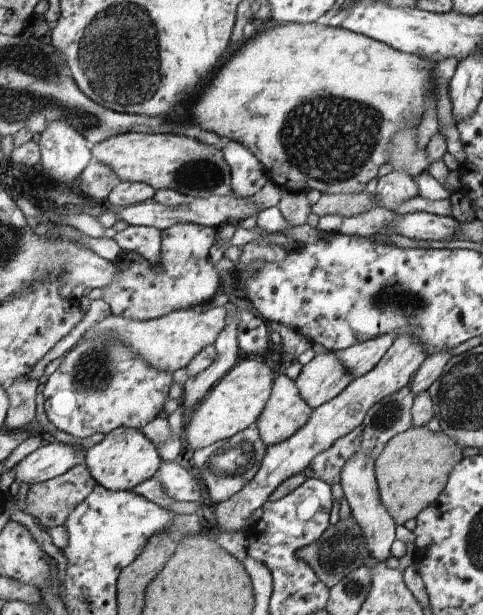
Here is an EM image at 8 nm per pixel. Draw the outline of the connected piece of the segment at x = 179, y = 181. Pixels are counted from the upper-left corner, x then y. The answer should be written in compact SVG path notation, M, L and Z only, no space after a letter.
M123 133L93 146L93 160L111 166L121 181L145 182L156 191L171 189L191 198L232 196L233 172L222 149L174 133Z

